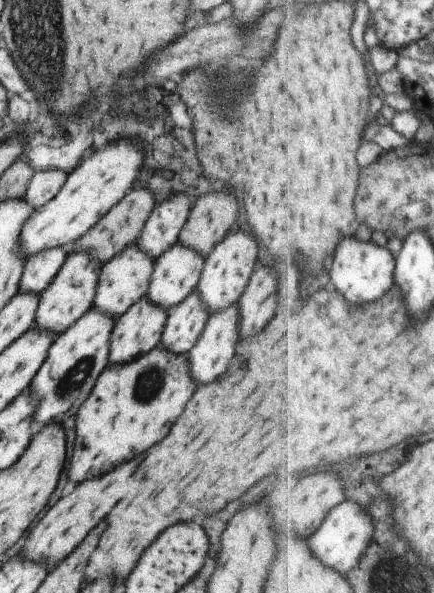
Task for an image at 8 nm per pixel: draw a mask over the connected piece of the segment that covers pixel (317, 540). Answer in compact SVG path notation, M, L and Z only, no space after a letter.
M353 499L345 500L337 507L334 507L327 516L327 519L319 526L319 529L310 537L309 543L314 554L325 564L335 567L347 575L351 569L355 569L361 563L361 557L371 539L373 539L373 518L365 513L363 501Z

